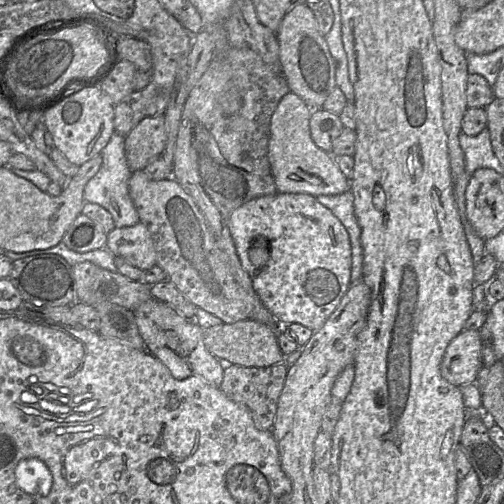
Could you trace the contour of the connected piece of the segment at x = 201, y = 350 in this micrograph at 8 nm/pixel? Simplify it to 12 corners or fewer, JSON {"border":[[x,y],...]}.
{"border":[[153,297],[133,312],[173,377],[221,384],[202,327]]}

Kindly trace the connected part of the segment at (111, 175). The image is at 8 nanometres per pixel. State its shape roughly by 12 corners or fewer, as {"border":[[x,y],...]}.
{"border":[[114,131],[99,153],[85,202],[111,214],[117,228],[140,222],[129,195],[125,137]]}

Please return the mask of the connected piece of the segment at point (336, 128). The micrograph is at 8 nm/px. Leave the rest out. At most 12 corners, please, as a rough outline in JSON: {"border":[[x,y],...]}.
{"border":[[312,108],[310,136],[314,144],[330,152],[344,126],[339,116]]}

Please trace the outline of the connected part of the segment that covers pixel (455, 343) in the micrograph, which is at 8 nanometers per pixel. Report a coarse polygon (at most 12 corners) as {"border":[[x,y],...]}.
{"border":[[479,330],[447,345],[441,376],[454,386],[476,383],[482,368]]}

